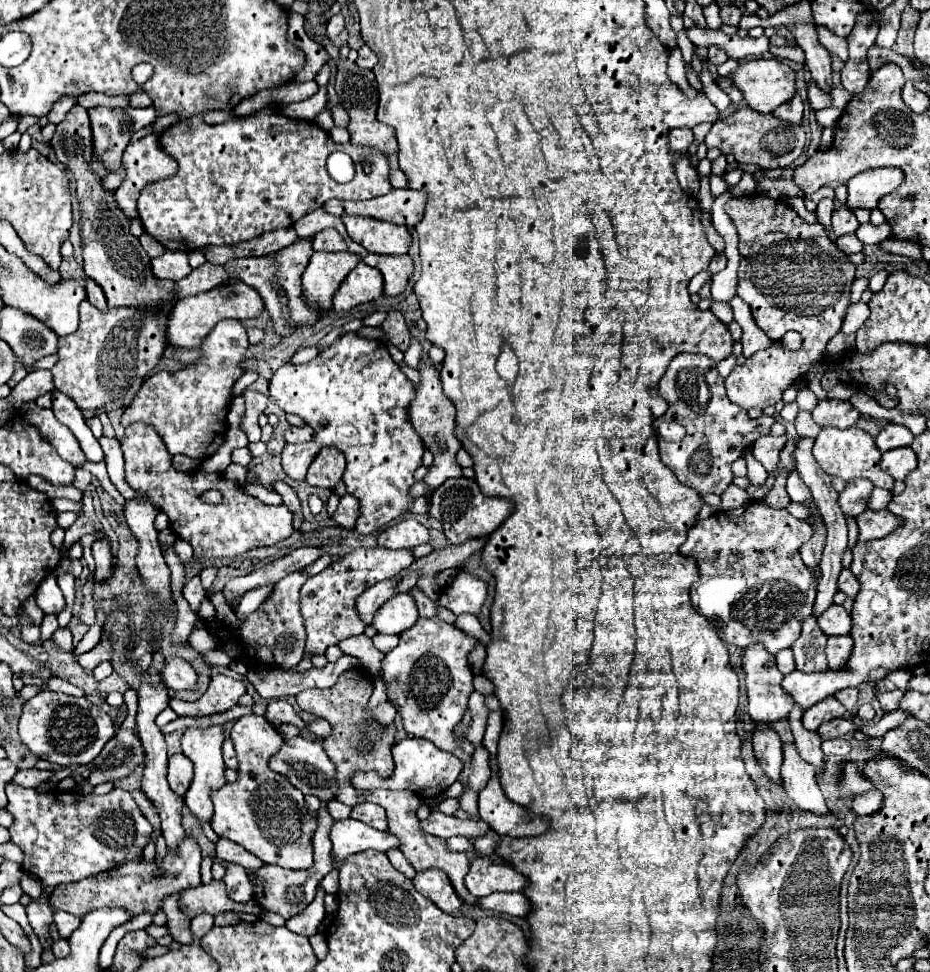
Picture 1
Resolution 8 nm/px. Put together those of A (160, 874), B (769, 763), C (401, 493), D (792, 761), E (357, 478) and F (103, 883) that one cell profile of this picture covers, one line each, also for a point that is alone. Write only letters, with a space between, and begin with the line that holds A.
A F
B
C E
D

